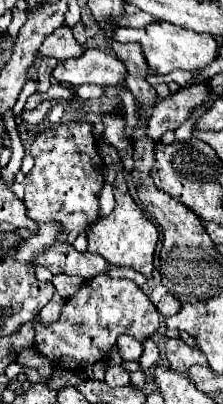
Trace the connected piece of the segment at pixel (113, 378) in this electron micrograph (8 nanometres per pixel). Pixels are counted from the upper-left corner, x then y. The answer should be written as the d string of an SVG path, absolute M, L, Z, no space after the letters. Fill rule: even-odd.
M110 366L110 368L106 370L104 382L106 382L110 388L122 388L122 386L128 386L128 384L130 384L130 374L128 374L122 366Z

